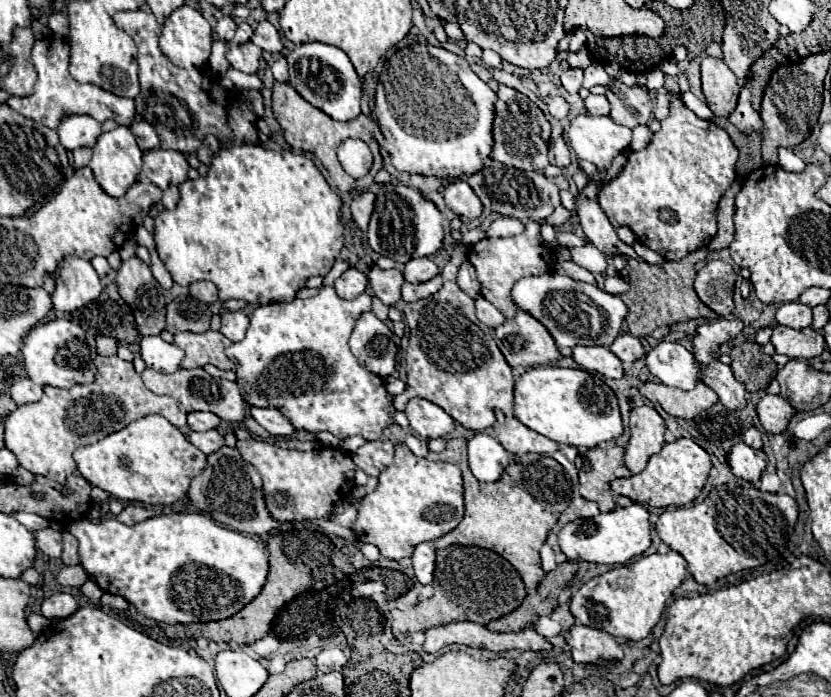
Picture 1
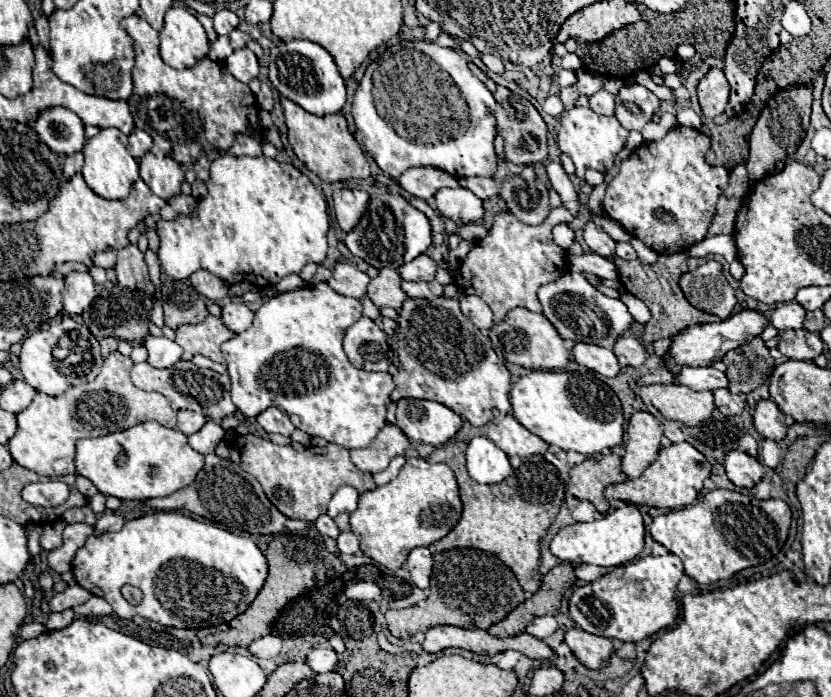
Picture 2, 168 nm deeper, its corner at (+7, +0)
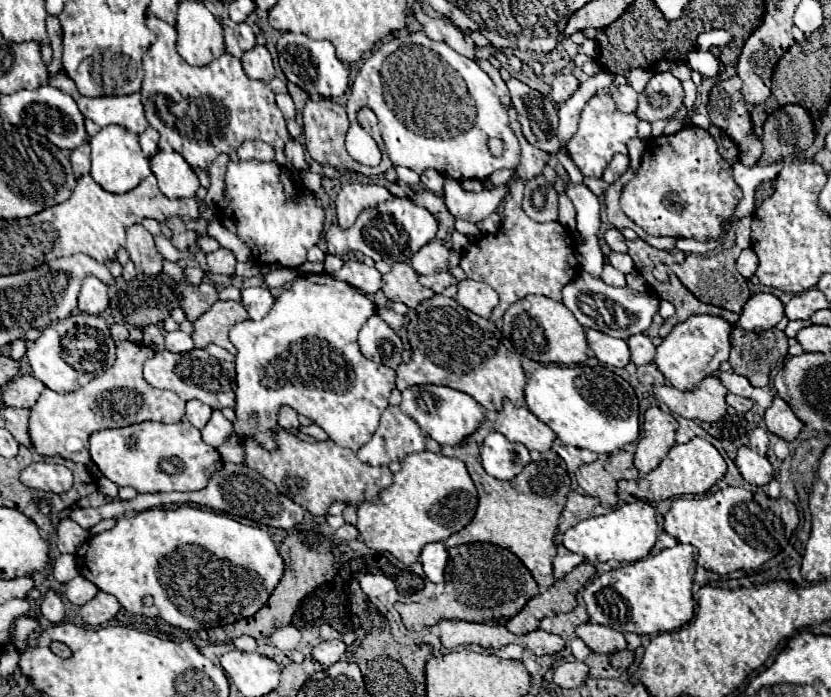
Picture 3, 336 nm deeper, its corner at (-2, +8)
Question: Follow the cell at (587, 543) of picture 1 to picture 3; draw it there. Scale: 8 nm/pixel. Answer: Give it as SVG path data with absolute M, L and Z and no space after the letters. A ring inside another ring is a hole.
M637 500L633 504L619 506L609 514L581 520L577 526L565 532L563 546L571 552L585 556L587 562L609 562L609 560L637 562L651 552L655 540L657 540L655 508L645 500Z

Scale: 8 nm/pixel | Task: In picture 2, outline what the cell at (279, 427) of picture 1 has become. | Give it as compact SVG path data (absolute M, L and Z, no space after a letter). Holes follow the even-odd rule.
M266 408L264 412L260 412L256 418L254 418L266 432L272 432L272 434L282 434L282 436L292 436L292 432L296 430L294 424L290 422L290 418L280 412L278 408Z

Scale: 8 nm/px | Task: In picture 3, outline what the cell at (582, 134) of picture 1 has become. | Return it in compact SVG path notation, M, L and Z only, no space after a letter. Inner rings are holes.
M595 94L583 108L579 130L567 142L565 150L583 176L601 178L603 170L607 168L607 164L611 162L611 158L615 154L619 154L619 152L627 154L627 142L637 136L637 122L639 122L639 118L635 114L623 114L615 106L611 94Z

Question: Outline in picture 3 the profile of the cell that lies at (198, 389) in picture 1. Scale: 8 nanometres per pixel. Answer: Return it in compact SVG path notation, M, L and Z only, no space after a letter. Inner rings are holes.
M195 348L191 352L185 352L185 354L173 354L173 352L167 352L167 350L161 350L157 352L153 358L149 358L145 362L145 380L155 386L155 388L165 388L165 390L171 390L171 392L177 392L177 396L181 400L191 400L191 398L197 398L201 402L205 402L207 406L211 406L213 410L223 410L223 408L233 408L235 406L235 366L233 364L225 364L225 368L221 366L221 362L217 358L213 358L205 348Z

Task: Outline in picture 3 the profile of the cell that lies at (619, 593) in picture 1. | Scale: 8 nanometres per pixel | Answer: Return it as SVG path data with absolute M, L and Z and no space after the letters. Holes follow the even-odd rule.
M677 544L675 548L661 550L657 556L625 564L607 574L595 576L585 584L583 598L591 622L615 628L617 632L633 634L659 634L685 626L693 618L693 574L695 574L697 548L691 544Z

